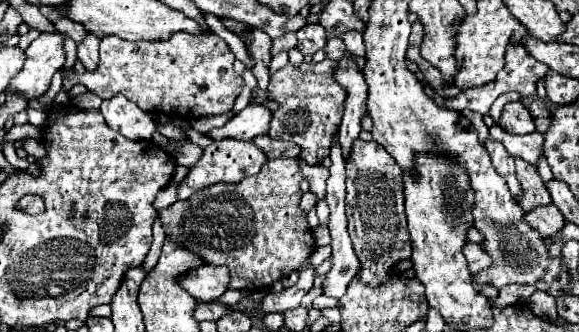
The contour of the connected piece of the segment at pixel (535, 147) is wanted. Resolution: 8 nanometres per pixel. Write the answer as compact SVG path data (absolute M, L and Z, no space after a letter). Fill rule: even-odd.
M500 126L490 128L490 134L492 134L492 138L500 140L512 156L520 156L526 162L530 162L532 166L538 166L538 160L542 156L542 144L544 144L542 134L534 132L534 134L526 134L526 136L514 136L514 134L506 134L506 130L502 130Z

